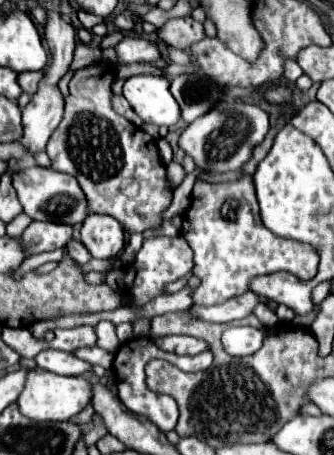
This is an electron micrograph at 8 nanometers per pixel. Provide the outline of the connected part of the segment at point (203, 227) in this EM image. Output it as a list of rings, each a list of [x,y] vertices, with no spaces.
[[[242,175],[236,181],[222,181],[222,183],[208,183],[202,179],[196,179],[192,189],[192,203],[188,211],[184,213],[182,223],[182,237],[188,241],[190,249],[194,251],[194,275],[200,279],[200,285],[192,291],[192,305],[218,305],[224,303],[230,297],[242,295],[248,291],[248,283],[256,275],[266,275],[274,271],[290,271],[302,281],[308,281],[318,271],[318,255],[310,245],[302,245],[298,241],[280,239],[272,231],[268,231],[260,217],[256,203],[250,193],[254,189],[252,175]]]

